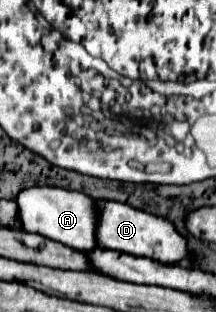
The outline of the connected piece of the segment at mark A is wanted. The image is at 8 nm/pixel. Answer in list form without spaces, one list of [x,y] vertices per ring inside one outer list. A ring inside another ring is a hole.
[[[30,187],[20,191],[16,197],[20,207],[20,219],[24,231],[44,235],[52,241],[64,243],[76,251],[94,251],[96,243],[96,223],[98,223],[98,203],[80,193],[80,191],[66,191],[60,187]]]

